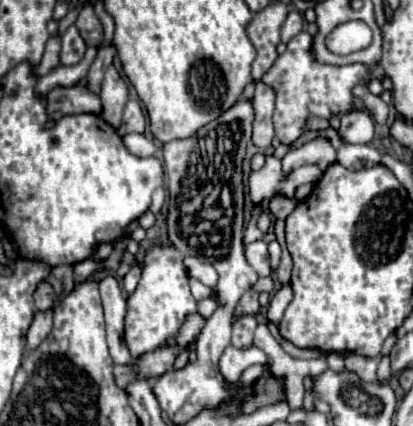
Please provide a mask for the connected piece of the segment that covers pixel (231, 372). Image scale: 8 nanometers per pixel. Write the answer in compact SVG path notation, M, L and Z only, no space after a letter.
M229 345L223 355L219 359L219 370L224 378L231 384L235 385L239 381L239 375L243 373L243 369L251 367L251 365L265 365L267 363L267 355L257 349L257 347L249 347L249 349L237 349L233 345Z

